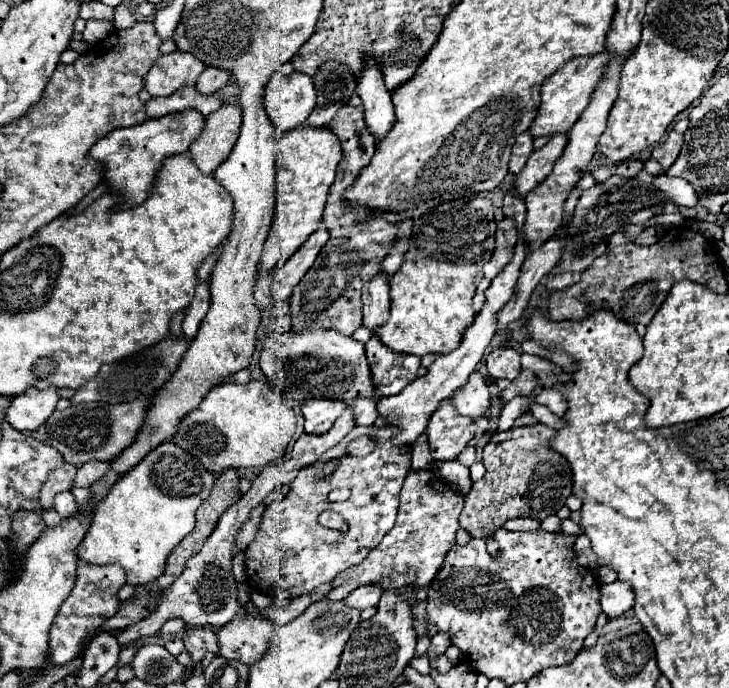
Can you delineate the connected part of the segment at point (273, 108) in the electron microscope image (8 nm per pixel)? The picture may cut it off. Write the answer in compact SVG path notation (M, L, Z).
M292 72L290 76L274 74L266 84L264 110L280 132L302 126L314 106L316 90L312 78L302 72Z

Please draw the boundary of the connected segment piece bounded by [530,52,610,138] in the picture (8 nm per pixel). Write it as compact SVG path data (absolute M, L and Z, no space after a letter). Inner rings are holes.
M602 52L596 56L580 56L580 58L566 62L566 66L562 66L554 76L546 78L546 82L542 84L542 90L540 90L542 102L540 102L538 114L536 114L534 122L530 124L532 138L564 134L570 130L576 124L576 120L580 118L580 114L586 110L586 106L590 102L590 94L594 92L598 80L602 78L608 62L610 62L608 52Z

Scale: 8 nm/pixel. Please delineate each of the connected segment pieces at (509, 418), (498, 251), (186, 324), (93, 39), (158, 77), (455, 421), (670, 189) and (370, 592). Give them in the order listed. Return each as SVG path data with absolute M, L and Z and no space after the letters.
M514 398L510 402L506 402L506 406L502 408L502 416L500 416L500 428L498 430L510 430L514 420L522 414L522 412L530 412L530 398Z
M504 218L502 222L498 222L498 230L496 230L496 248L492 254L492 260L484 266L484 278L492 280L498 272L502 272L502 268L510 262L512 254L514 254L514 246L516 246L516 222L512 218Z
M204 282L196 288L196 296L194 296L192 304L188 306L184 322L182 322L182 332L188 340L192 340L196 336L198 326L208 312L208 306L210 306L210 290L208 290L208 282Z
M88 20L86 24L86 30L84 30L84 40L90 42L90 44L96 44L100 42L102 38L106 38L106 34L110 34L110 30L114 30L112 22L108 20Z
M172 52L160 56L144 78L144 88L150 96L168 96L180 86L194 86L206 66L190 52Z
M444 400L428 422L428 442L434 461L454 460L474 438L476 424L456 412L450 400Z
M658 176L652 182L658 190L662 190L674 204L694 208L698 204L698 194L696 190L684 180L684 178L670 178L670 176Z
M360 586L356 588L344 602L352 608L358 608L358 610L366 610L368 606L376 606L380 596L382 596L384 590L378 590L378 586Z

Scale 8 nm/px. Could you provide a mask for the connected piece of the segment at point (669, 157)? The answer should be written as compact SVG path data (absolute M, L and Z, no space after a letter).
M672 130L668 134L668 138L660 146L654 148L652 158L656 158L664 166L664 170L668 170L674 164L674 160L678 158L682 144L684 144L684 134L678 134L678 132Z

